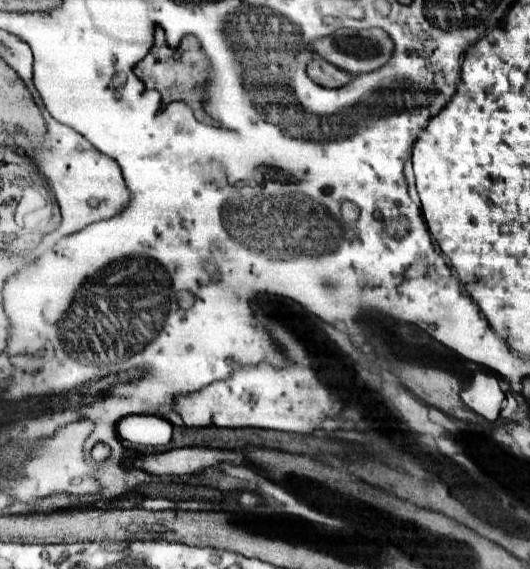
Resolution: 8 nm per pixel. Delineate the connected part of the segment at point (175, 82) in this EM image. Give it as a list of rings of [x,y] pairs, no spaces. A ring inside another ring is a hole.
[[[157,29],[155,35],[155,45],[151,47],[151,51],[145,55],[143,61],[137,63],[135,67],[135,75],[147,85],[147,89],[155,89],[161,93],[163,103],[171,103],[171,101],[185,101],[187,105],[191,105],[193,109],[201,109],[201,99],[199,99],[199,89],[205,85],[205,73],[207,63],[205,57],[195,41],[195,37],[185,37],[179,47],[171,49],[167,47],[165,39],[163,39],[163,31]]]

